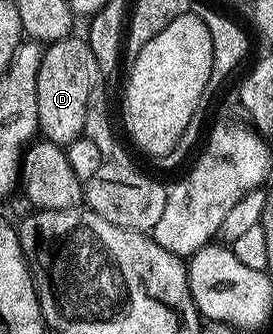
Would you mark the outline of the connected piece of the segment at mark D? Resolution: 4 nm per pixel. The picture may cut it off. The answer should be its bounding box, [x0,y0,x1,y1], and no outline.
[36,36,95,148]

